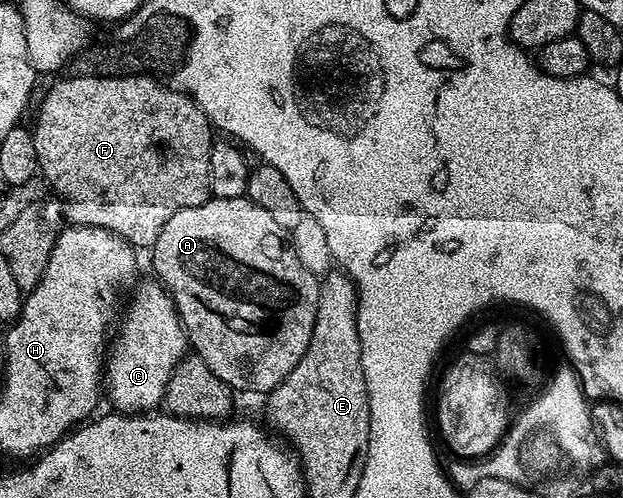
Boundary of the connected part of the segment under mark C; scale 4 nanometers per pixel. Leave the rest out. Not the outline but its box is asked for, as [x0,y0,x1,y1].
[106,279,188,415]

